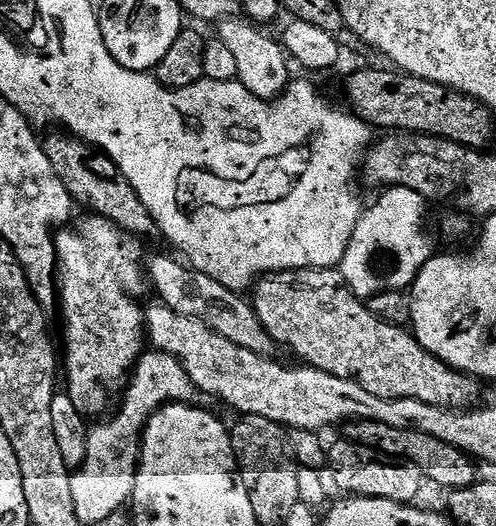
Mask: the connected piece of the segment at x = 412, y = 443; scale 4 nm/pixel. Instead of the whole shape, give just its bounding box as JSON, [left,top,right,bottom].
[344,419,479,490]

